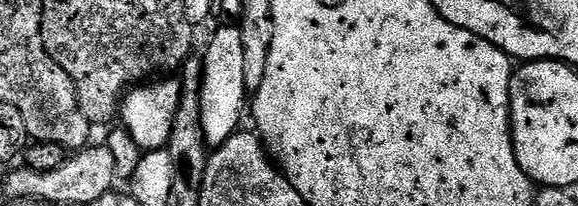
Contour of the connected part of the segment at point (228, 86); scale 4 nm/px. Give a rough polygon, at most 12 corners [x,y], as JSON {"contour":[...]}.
{"contour":[[237,24],[202,57],[200,119],[210,147],[239,132],[247,108]]}

